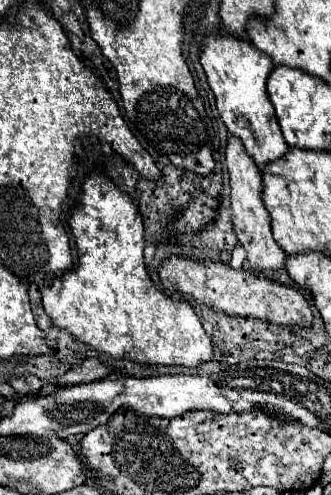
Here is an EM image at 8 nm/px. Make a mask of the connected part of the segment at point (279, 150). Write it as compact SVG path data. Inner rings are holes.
M221 32L219 36L209 34L205 38L201 66L207 74L207 82L217 100L217 110L229 134L239 138L245 152L251 154L255 166L263 170L267 164L283 158L289 146L283 142L283 134L279 130L279 124L275 122L275 110L265 90L267 76L273 70L271 58L267 58L267 54L259 54L251 46L251 42L235 42L231 34Z

